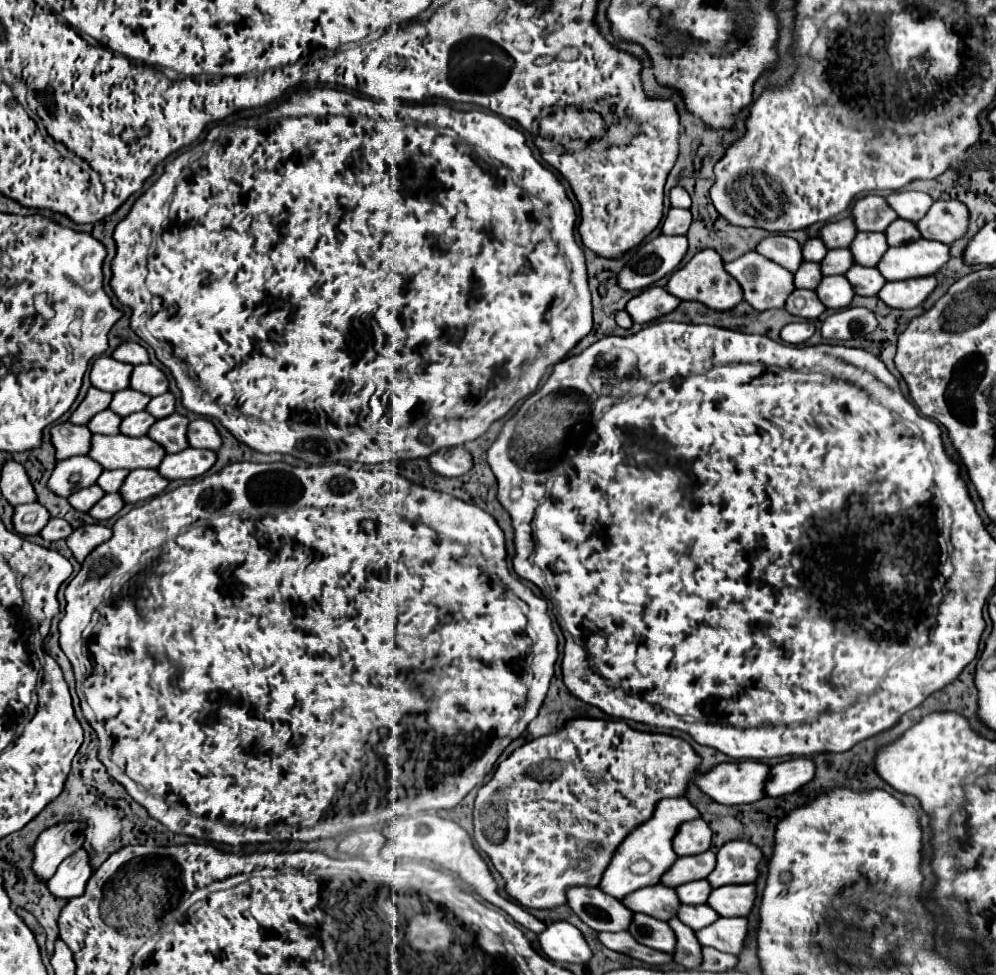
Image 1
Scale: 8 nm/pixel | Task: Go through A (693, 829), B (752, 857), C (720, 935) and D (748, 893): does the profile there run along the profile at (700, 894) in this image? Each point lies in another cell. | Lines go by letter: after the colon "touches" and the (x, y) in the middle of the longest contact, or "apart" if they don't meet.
A: apart
B: touches (709, 882)
C: apart
D: touches (709, 896)

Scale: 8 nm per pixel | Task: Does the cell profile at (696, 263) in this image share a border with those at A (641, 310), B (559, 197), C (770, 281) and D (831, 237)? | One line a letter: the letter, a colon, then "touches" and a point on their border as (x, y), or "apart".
A: touches (672, 294)
B: apart
C: touches (734, 279)
D: apart

